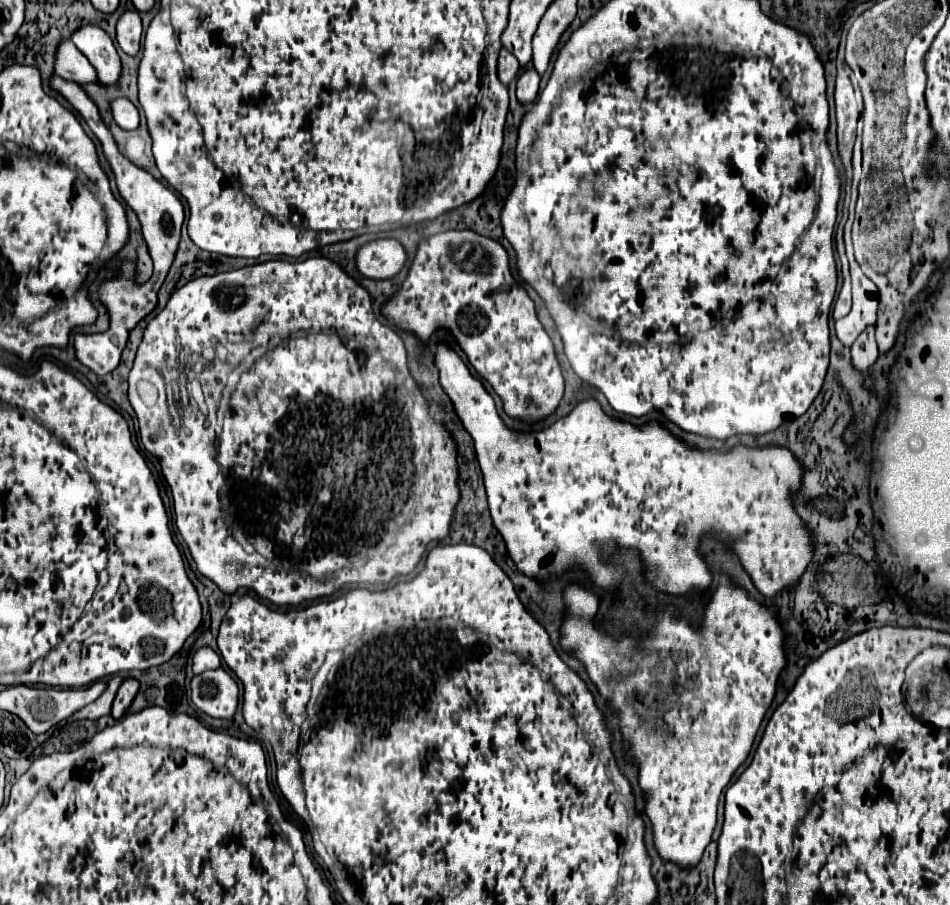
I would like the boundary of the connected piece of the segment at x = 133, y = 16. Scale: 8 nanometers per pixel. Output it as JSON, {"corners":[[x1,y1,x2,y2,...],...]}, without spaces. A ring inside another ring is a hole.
{"corners":[[125,12,121,18,119,18,119,24,117,24,117,42,119,42,119,48,129,54,129,56,135,56,141,48,141,18,137,12]]}

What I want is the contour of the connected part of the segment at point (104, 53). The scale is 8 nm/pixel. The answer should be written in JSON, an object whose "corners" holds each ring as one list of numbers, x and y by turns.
{"corners":[[87,26,75,32,73,44,87,56,99,74,99,82,105,86,117,84,121,78,121,60,111,36,99,26]]}

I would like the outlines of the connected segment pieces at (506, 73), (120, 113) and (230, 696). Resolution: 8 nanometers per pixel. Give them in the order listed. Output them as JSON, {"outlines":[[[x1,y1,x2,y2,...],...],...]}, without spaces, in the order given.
{"outlines":[[[505,48,499,54,499,80,509,86,511,80,515,80,519,74,519,62,515,60,515,56,511,56,511,52,507,52]],[[117,98,111,102,113,118,123,130,135,130,139,128,139,110,127,100,127,98]],[[207,670,191,680,193,704,211,718,233,718,239,706,239,686,223,670]]]}

